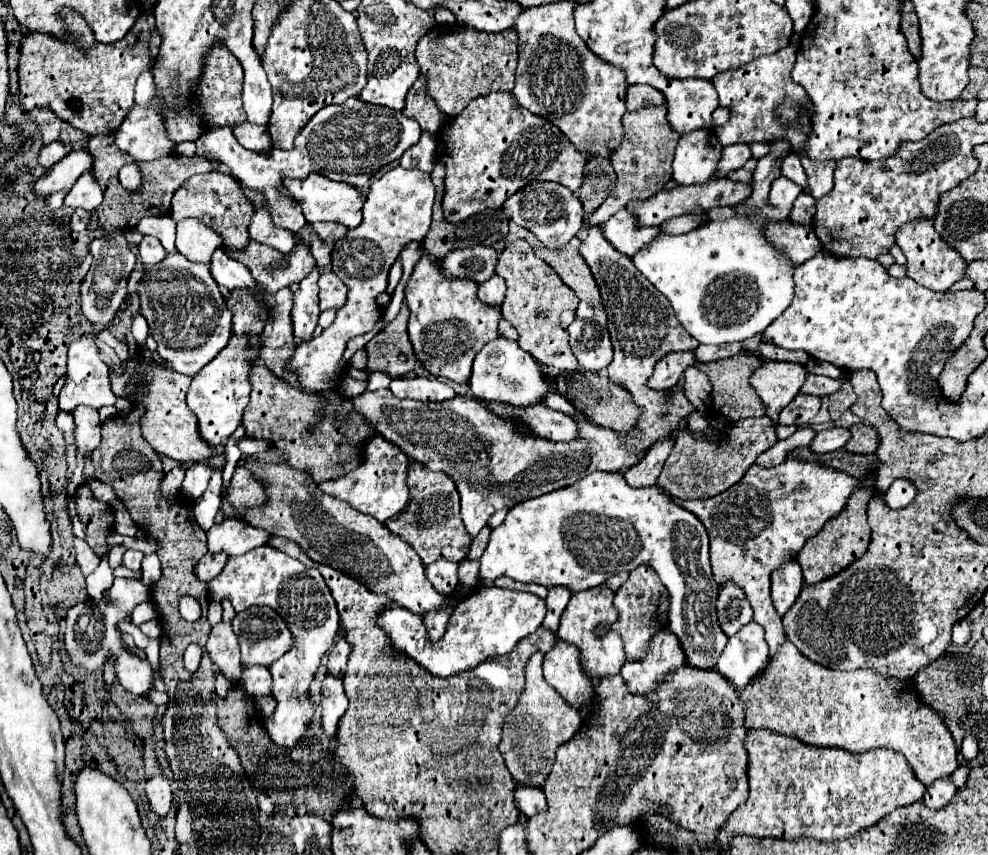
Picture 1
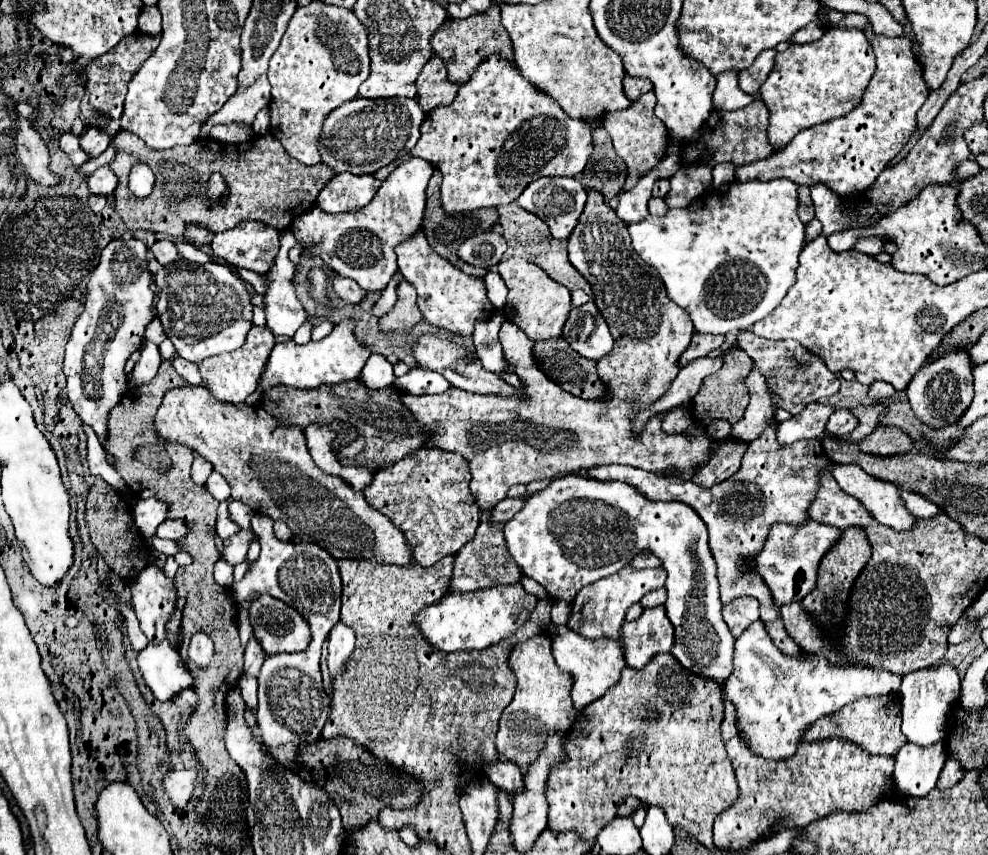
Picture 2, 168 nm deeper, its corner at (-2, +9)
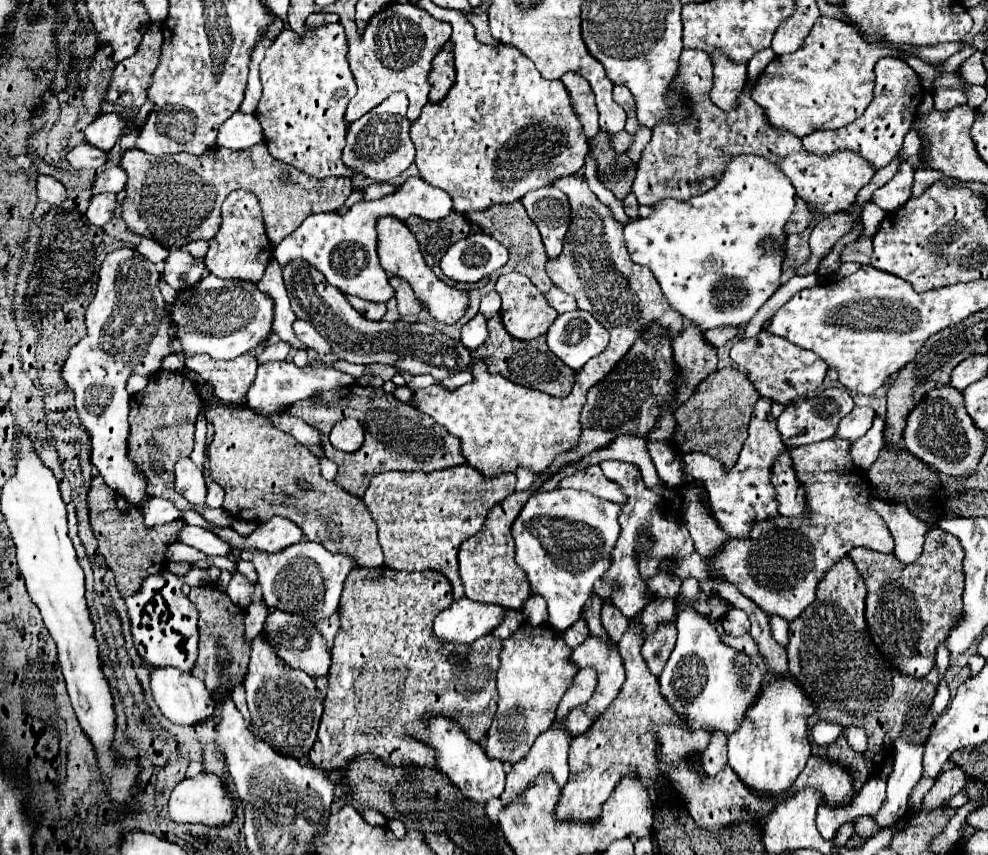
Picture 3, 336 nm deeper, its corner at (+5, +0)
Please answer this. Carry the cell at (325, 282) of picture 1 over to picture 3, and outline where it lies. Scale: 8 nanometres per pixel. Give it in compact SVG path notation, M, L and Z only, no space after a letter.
M345 296L347 302L359 312L363 314L367 320L381 320L383 314L385 314L385 304L375 304L375 302L367 302L367 300L361 300L361 298L355 298L355 296Z

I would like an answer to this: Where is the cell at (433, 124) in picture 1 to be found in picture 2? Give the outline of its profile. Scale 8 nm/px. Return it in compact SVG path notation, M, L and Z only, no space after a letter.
M434 55L422 69L422 73L416 79L418 87L418 103L424 111L430 111L434 107L450 105L452 97L458 93L458 85L448 79L444 61Z

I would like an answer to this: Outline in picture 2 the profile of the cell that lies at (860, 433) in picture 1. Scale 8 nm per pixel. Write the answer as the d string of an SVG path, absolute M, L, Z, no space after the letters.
M882 425L870 437L866 437L858 447L870 455L890 457L890 455L912 453L914 443L900 427L884 427Z

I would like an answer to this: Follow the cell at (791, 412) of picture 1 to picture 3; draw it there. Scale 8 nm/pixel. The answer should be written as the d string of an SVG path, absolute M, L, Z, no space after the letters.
M761 332L753 340L737 340L731 348L731 358L735 364L745 368L747 378L753 382L761 398L771 402L779 402L789 406L801 396L807 396L823 386L823 378L827 374L827 364L813 352L801 350L785 338L773 336L769 332Z

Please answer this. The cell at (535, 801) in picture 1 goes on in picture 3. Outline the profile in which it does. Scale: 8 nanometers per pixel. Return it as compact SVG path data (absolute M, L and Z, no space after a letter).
M435 718L427 722L415 722L407 724L407 732L421 740L427 742L435 748L437 756L437 770L441 770L459 790L463 796L475 800L475 802L489 802L491 798L499 798L505 786L505 768L503 762L489 760L487 754L483 754L479 744L473 744L461 730L459 724L447 720L447 718Z

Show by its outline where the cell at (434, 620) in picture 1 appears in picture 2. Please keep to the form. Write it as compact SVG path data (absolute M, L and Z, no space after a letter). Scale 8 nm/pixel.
M486 509L482 513L476 537L456 553L450 591L474 591L474 589L486 589L486 587L496 587L496 585L514 585L522 581L524 573L516 565L516 561L512 559L506 547L506 539L504 539L506 523L492 523L490 517L492 517L492 509Z

